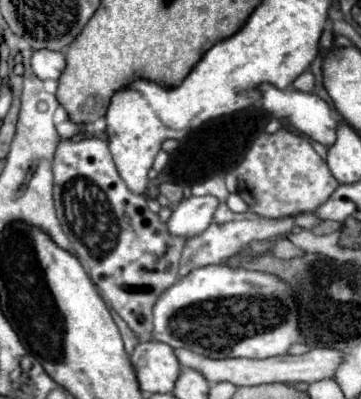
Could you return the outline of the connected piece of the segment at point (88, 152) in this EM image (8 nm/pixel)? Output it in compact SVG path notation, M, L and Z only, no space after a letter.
M96 137L80 141L60 139L52 161L52 171L54 171L56 215L66 237L72 243L74 255L88 269L106 305L128 323L128 327L134 331L138 339L142 339L146 333L152 331L152 307L158 295L178 281L180 251L186 239L172 237L168 233L166 223L162 223L158 215L148 209L146 197L132 193L126 187L126 183L120 179L114 167L106 139L96 139Z

